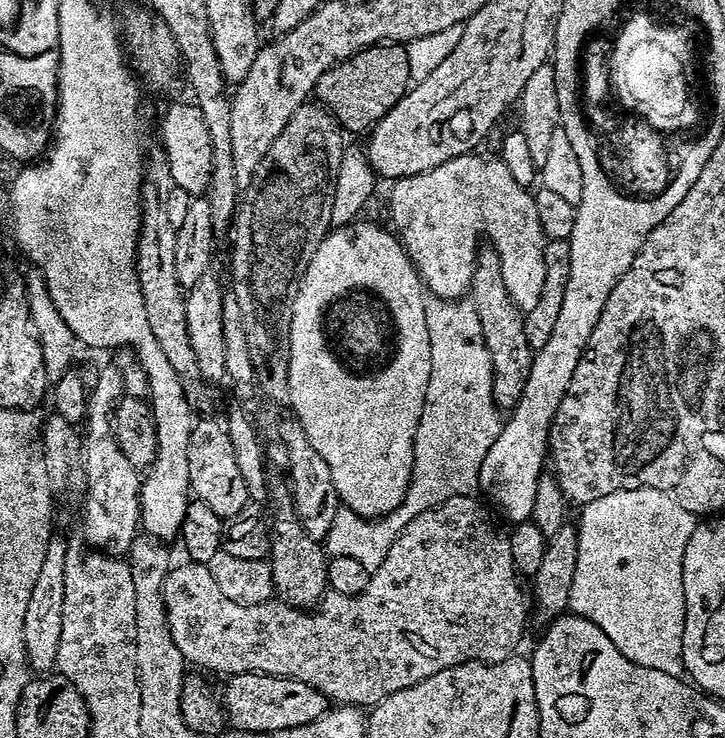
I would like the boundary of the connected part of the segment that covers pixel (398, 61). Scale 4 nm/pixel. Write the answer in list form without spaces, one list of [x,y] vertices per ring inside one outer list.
[[[385,42],[371,44],[350,58],[330,66],[330,70],[318,78],[314,96],[319,103],[331,110],[341,128],[349,133],[367,133],[373,124],[377,124],[408,93],[412,83],[410,58],[406,58],[405,45],[400,42]]]

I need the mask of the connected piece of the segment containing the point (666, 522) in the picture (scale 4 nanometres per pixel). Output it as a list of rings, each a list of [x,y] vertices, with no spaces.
[[[625,486],[579,509],[578,558],[568,599],[571,611],[594,622],[638,666],[685,675],[682,662],[682,630],[686,622],[686,598],[682,590],[682,554],[694,534],[697,517],[671,491],[647,486]]]

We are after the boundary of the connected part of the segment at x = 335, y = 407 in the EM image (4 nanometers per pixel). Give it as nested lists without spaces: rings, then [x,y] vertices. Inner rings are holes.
[[[353,222],[351,224],[343,224],[340,228],[332,228],[328,235],[324,237],[324,241],[318,246],[318,250],[314,254],[314,258],[310,262],[310,266],[306,270],[306,274],[300,280],[300,289],[296,295],[294,302],[294,310],[292,311],[292,329],[290,330],[290,370],[288,371],[288,396],[292,400],[292,408],[295,419],[299,420],[302,429],[302,436],[305,436],[307,447],[318,450],[318,454],[322,454],[322,458],[326,458],[326,466],[330,466],[330,474],[334,478],[334,486],[336,492],[340,496],[340,503],[345,508],[354,510],[359,516],[365,518],[375,518],[384,516],[387,512],[393,512],[399,504],[404,500],[404,495],[408,489],[408,484],[412,481],[412,451],[414,450],[414,442],[416,441],[416,431],[418,430],[418,422],[422,418],[422,406],[426,398],[426,386],[430,382],[430,330],[426,330],[426,288],[422,283],[420,273],[416,271],[415,264],[412,263],[407,252],[404,251],[403,243],[395,235],[391,236],[384,228],[379,228],[376,224],[360,224],[361,222]]]

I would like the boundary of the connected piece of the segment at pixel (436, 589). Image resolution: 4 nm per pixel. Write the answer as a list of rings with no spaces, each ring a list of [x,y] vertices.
[[[475,495],[455,496],[442,502],[437,508],[431,508],[418,514],[418,518],[414,518],[398,534],[398,538],[390,546],[386,558],[382,558],[382,566],[378,566],[372,571],[368,585],[361,593],[351,596],[331,590],[325,591],[320,603],[315,605],[311,611],[298,608],[294,604],[286,604],[279,598],[257,604],[236,602],[234,598],[228,598],[226,594],[222,594],[221,587],[218,586],[218,582],[214,582],[214,574],[210,574],[206,564],[183,562],[184,564],[178,565],[177,563],[170,568],[163,588],[165,610],[174,642],[177,643],[187,663],[197,669],[207,670],[209,673],[261,672],[267,676],[288,676],[291,680],[301,680],[307,684],[313,684],[317,690],[323,692],[333,701],[353,706],[365,706],[364,704],[375,706],[390,694],[422,682],[426,678],[430,678],[430,674],[438,674],[438,670],[446,670],[455,664],[465,664],[467,660],[482,660],[490,664],[507,660],[515,653],[512,651],[519,646],[520,639],[524,636],[524,627],[528,624],[528,608],[524,605],[524,592],[520,589],[519,584],[521,581],[518,579],[518,573],[514,566],[514,558],[510,554],[509,533],[507,531],[500,532],[499,526],[492,521],[493,513],[491,511],[488,513],[476,499]]]

